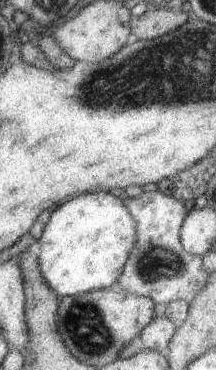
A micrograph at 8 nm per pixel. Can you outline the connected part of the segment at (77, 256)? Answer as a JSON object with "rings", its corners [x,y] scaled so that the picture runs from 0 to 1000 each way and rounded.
{"rings":[[[384,524],[245,568],[245,584],[181,643],[181,714],[208,757],[282,805],[384,800],[440,784],[542,773],[634,665],[634,595],[579,535],[523,524]]]}

